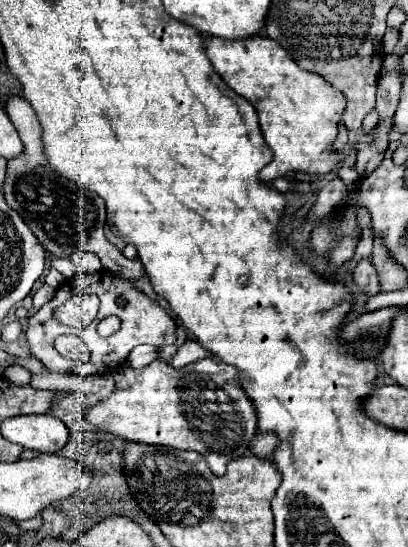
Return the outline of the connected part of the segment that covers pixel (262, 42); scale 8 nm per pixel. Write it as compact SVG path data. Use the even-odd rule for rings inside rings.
M204 35L204 51L226 85L246 97L258 111L264 141L272 151L270 165L260 171L262 181L268 183L288 171L324 175L336 169L336 155L332 155L330 143L336 139L336 127L344 111L344 95L340 91L330 87L320 75L300 69L276 41L264 35L236 41Z

